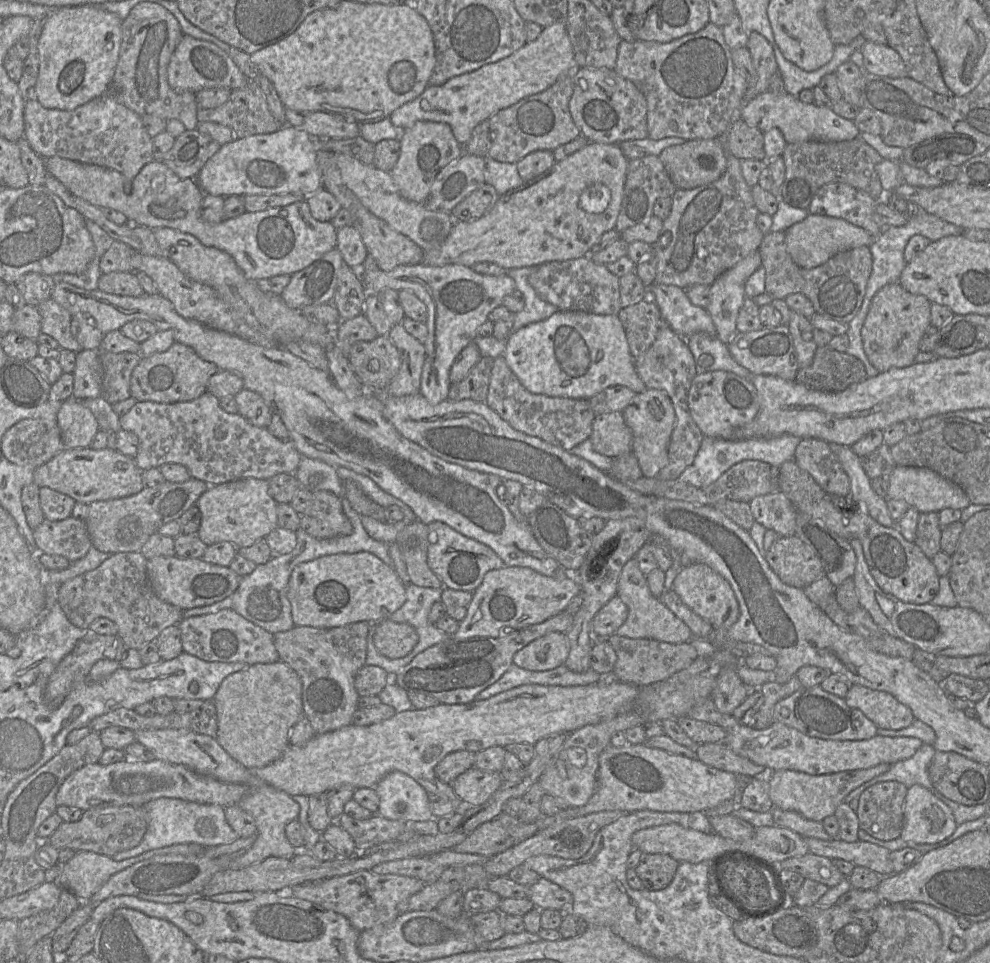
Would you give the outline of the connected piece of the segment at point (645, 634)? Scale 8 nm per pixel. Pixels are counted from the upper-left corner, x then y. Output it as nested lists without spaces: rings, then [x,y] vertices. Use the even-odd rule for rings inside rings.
[[[636,558],[630,559],[622,568],[618,580],[617,595],[628,608],[628,617],[616,634],[628,638],[650,638],[672,644],[687,643],[693,638],[690,628],[652,595],[646,575],[639,567]]]

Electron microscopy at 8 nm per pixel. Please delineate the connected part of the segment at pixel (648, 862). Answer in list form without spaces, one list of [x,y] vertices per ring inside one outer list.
[[[642,854],[635,868],[645,889],[658,891],[666,888],[673,880],[679,862],[667,854]]]

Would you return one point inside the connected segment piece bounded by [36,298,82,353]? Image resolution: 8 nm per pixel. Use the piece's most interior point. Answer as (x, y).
(55, 320)

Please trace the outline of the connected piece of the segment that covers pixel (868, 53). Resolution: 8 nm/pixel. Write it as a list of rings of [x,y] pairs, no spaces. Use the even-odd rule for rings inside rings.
[[[866,41],[860,51],[863,55],[863,68],[871,74],[889,78],[908,76],[900,55],[888,44],[881,45]]]

